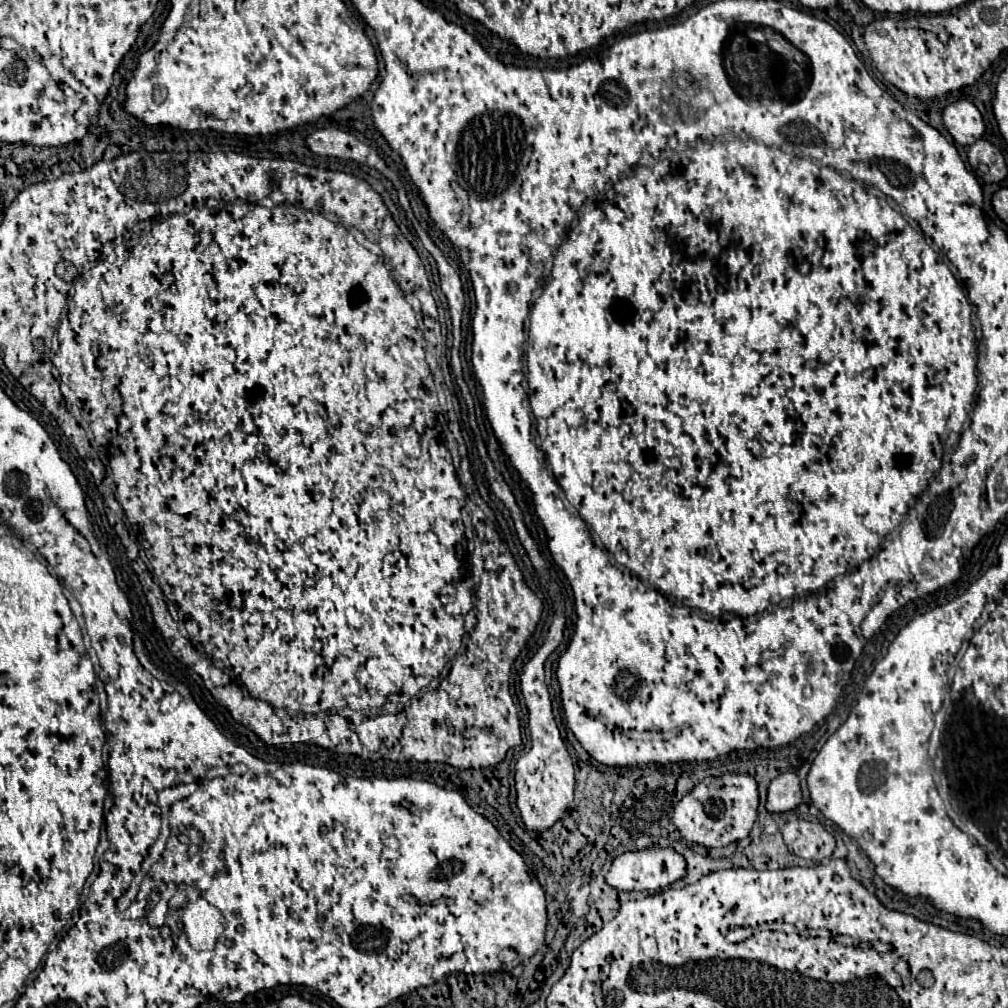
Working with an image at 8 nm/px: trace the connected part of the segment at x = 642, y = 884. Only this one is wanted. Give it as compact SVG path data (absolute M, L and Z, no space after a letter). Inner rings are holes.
M651 846L641 852L625 852L619 858L615 858L607 878L607 884L611 884L617 890L631 892L631 890L655 890L673 884L685 876L685 858L677 854L673 848L661 848L661 846Z

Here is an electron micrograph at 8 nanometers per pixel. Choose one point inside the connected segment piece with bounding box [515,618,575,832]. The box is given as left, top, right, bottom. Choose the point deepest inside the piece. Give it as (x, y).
(544, 780)

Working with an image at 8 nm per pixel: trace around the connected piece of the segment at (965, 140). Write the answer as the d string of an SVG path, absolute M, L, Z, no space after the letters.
M957 100L949 104L943 112L943 124L947 132L953 136L953 140L961 146L971 146L985 132L981 112L969 100Z

